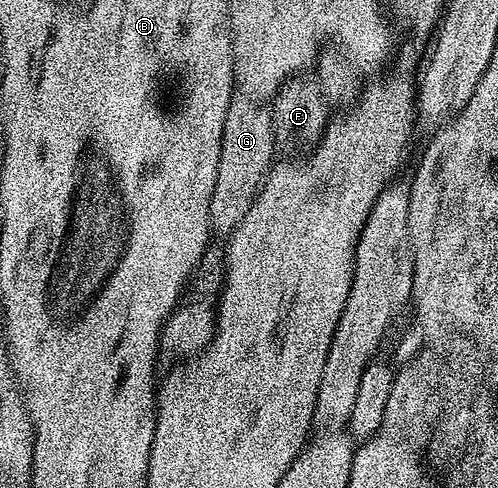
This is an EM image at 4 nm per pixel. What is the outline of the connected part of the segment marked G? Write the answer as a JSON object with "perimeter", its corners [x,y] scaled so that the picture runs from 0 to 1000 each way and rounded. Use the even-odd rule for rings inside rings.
{"perimeter":[[[472,193],[458,215],[458,240],[450,244],[446,320],[422,422],[422,469],[432,484],[468,482],[482,453],[490,453],[552,326],[554,295],[540,217],[528,205]]]}

